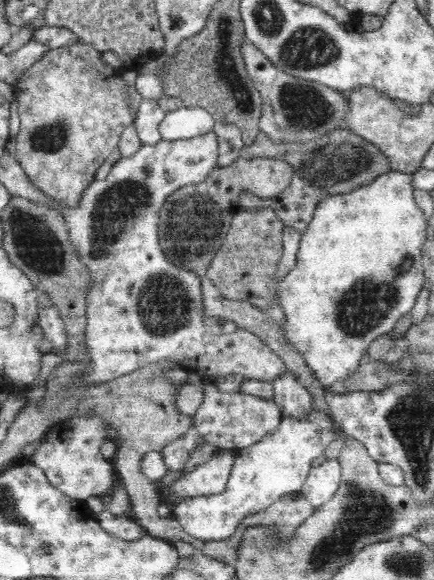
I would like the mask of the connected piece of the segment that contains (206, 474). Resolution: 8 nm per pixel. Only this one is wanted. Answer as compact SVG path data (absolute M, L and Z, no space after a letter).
M219 449L207 463L201 463L187 476L179 476L169 487L159 487L161 503L171 510L187 497L221 493L227 485L236 452Z

